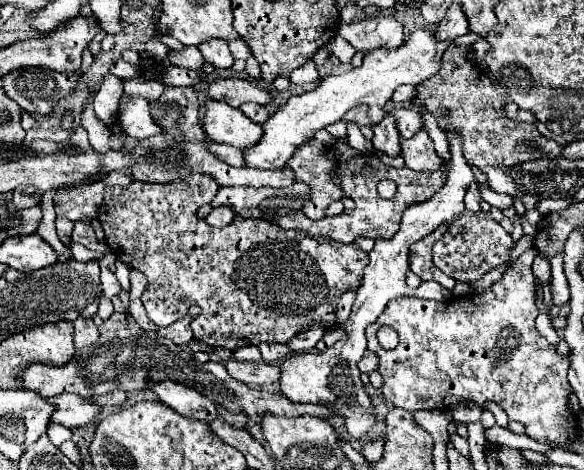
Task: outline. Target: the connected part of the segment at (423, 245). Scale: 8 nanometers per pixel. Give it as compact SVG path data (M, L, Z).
M448 223L440 225L434 233L430 233L430 235L424 237L424 239L420 239L418 243L414 243L412 249L410 249L410 253L412 253L412 271L414 271L422 281L430 281L430 279L432 279L432 281L440 283L444 289L452 291L454 285L456 285L456 281L454 281L452 277L446 277L446 275L432 263L432 247L434 247L434 243L446 233L446 229L448 229Z

